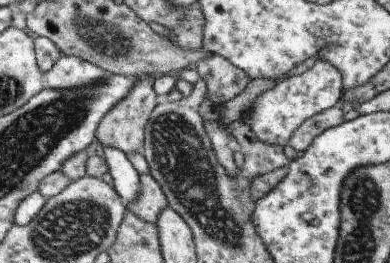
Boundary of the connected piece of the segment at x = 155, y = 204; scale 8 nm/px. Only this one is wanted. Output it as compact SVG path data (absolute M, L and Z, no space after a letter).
M148 173L139 175L138 195L132 204L125 204L131 212L146 223L154 223L159 211L167 206L163 191L157 181Z

